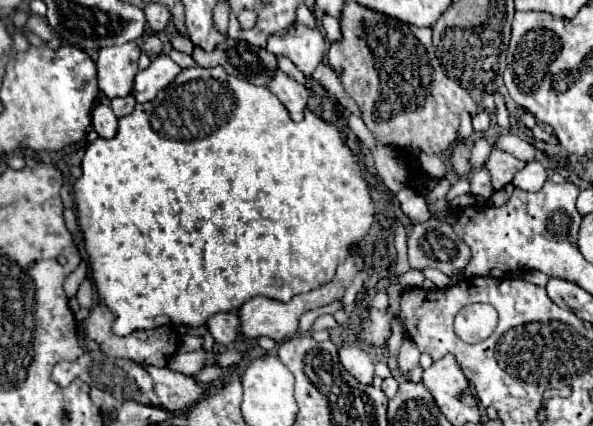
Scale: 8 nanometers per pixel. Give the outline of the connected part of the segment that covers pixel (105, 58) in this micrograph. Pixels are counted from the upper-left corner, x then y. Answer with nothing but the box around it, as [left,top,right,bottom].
[97,43,141,97]

